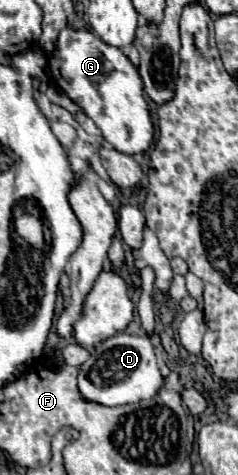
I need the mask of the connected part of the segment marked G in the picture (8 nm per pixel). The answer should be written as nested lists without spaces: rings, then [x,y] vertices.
[[[64,28],[58,34],[56,50],[48,56],[48,72],[54,84],[86,112],[102,132],[102,138],[118,152],[136,154],[150,148],[154,126],[144,98],[142,78],[120,48],[108,46],[90,30]]]

